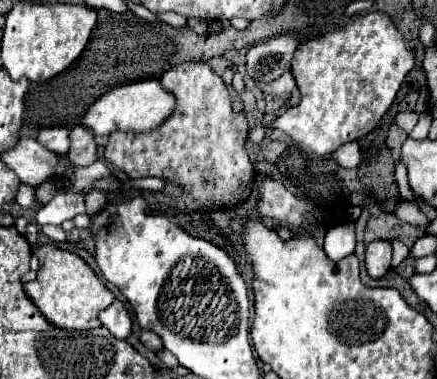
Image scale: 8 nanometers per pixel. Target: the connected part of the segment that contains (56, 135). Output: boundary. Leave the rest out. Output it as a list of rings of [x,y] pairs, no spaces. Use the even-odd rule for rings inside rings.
[[[46,127],[38,135],[38,143],[42,143],[46,149],[64,155],[70,147],[70,129],[68,127]]]

